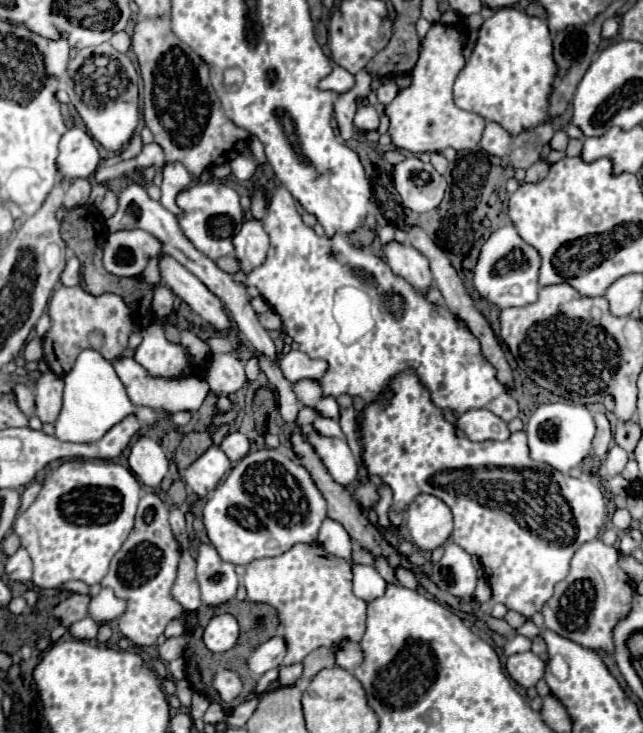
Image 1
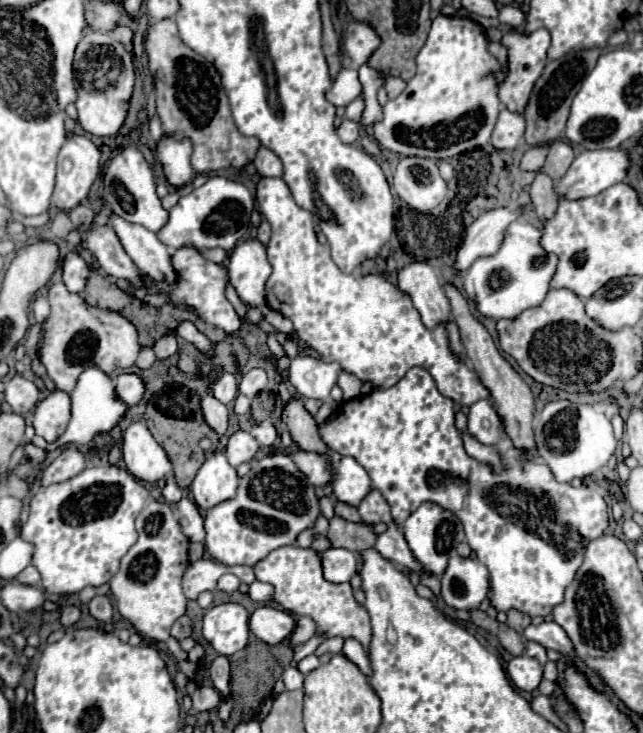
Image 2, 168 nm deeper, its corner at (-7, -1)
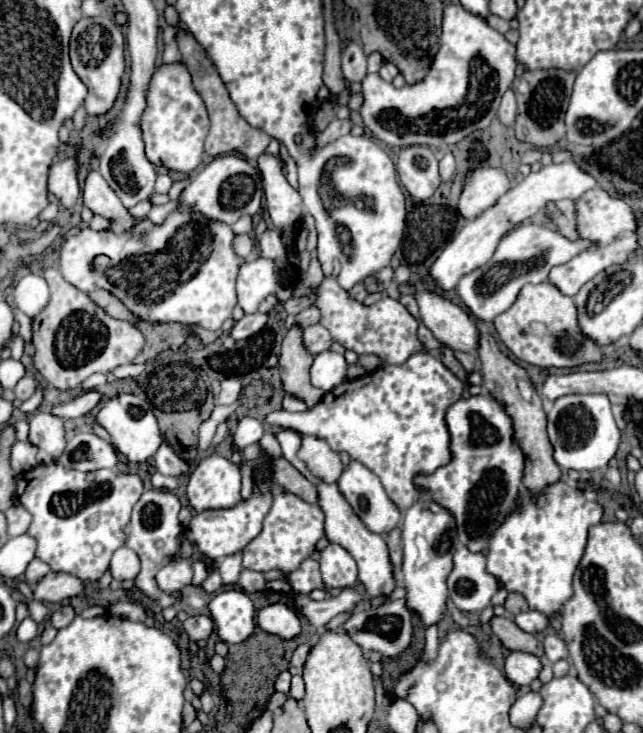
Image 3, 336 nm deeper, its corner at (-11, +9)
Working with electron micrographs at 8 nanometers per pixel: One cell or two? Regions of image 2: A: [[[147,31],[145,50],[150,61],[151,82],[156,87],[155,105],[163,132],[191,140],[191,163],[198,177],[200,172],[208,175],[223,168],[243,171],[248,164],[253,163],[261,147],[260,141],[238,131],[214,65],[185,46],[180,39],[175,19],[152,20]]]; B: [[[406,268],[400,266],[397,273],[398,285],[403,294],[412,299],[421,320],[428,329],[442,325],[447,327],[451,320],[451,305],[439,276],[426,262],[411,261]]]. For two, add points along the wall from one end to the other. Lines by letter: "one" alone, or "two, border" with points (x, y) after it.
A: one
B: one

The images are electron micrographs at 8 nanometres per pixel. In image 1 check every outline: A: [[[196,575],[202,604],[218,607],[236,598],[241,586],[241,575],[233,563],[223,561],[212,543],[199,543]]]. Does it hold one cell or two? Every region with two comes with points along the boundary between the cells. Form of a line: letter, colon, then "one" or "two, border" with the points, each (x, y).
A: one

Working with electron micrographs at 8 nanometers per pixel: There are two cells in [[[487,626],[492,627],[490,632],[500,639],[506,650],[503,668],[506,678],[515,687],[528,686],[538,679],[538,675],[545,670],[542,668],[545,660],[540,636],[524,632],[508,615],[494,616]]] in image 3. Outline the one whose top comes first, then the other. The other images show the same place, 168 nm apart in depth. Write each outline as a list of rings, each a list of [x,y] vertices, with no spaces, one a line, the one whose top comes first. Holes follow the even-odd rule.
[[[508,615],[494,616],[487,625],[490,632],[493,632],[499,641],[502,642],[504,650],[527,652],[543,658],[543,647],[541,638],[537,635],[524,632],[519,628],[513,617]]]
[[[509,651],[506,652],[504,672],[506,678],[515,687],[528,686],[533,680],[538,679],[538,675],[544,672],[542,662],[545,666],[544,658],[529,654],[527,652]]]

